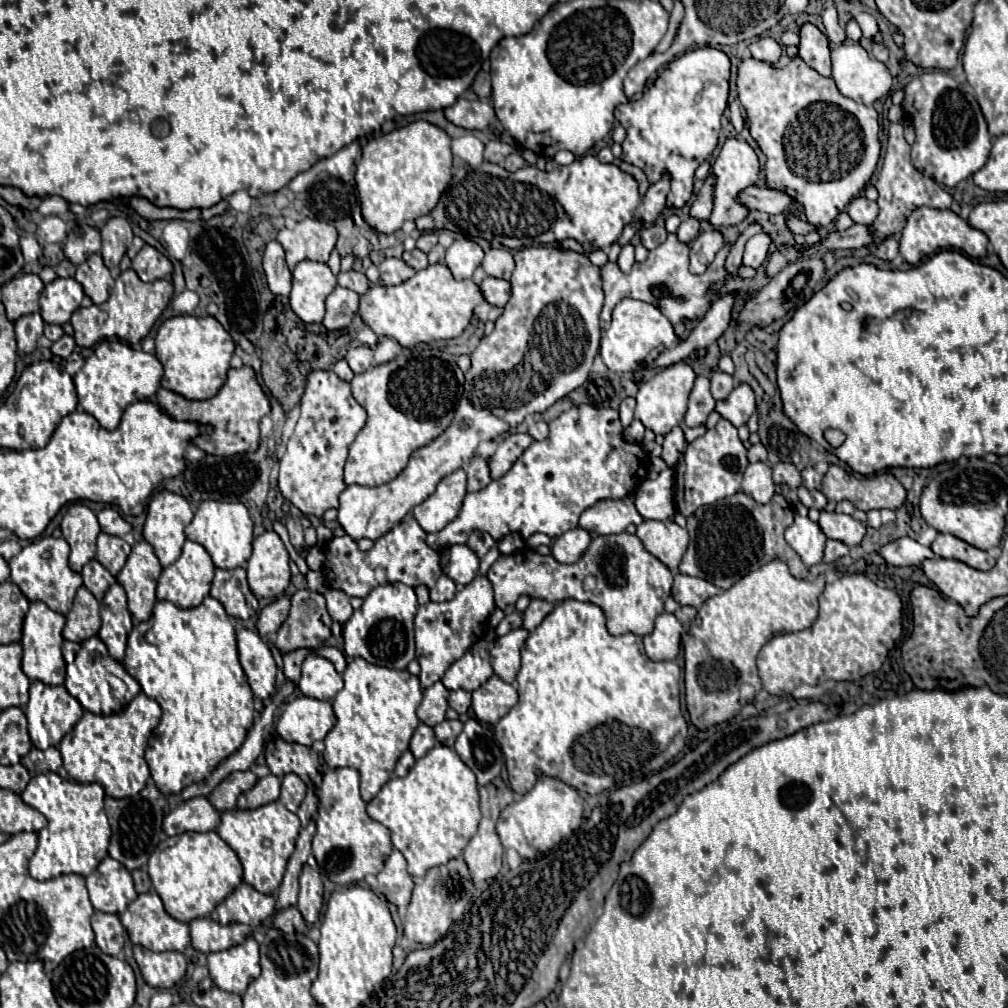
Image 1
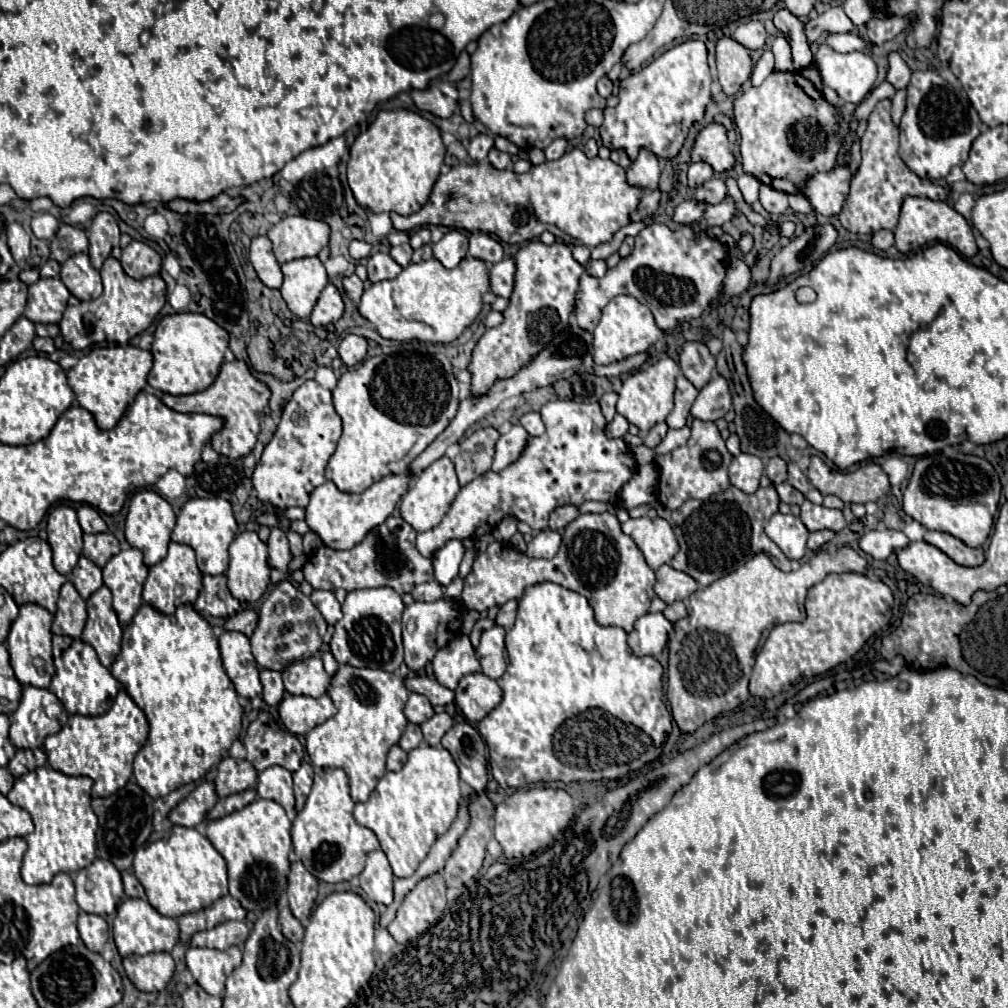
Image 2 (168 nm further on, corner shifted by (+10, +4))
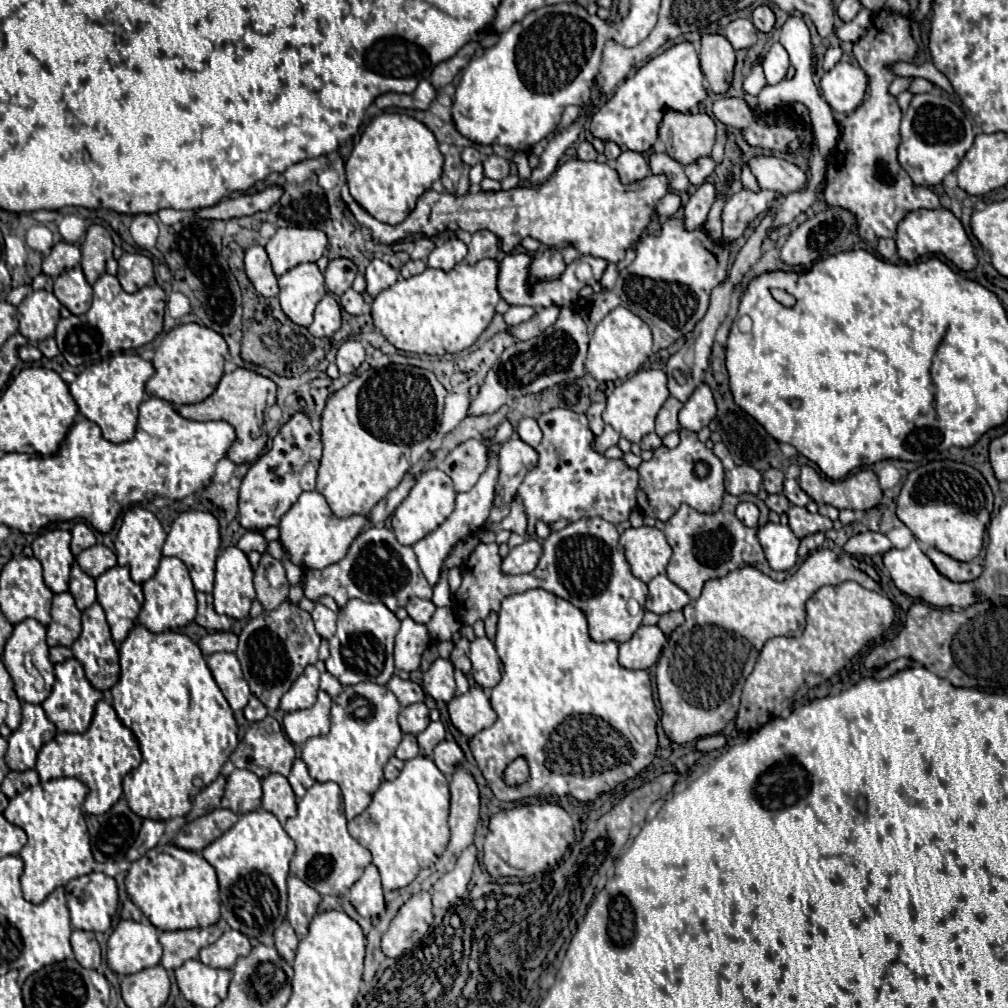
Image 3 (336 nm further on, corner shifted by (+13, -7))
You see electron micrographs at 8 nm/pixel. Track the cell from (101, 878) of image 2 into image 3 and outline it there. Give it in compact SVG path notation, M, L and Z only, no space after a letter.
M102 872L74 878L66 886L66 902L74 928L106 932L119 908L116 882Z

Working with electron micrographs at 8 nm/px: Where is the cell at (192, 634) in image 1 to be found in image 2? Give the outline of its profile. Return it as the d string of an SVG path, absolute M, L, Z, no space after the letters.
M143 603L133 621L123 627L121 651L111 665L111 673L145 711L149 721L147 743L135 755L133 765L133 775L147 795L157 799L181 785L197 781L227 757L233 739L237 739L241 731L243 707L239 705L239 695L223 669L219 641L213 635L213 627L191 603L179 605L173 615L165 615L149 603Z

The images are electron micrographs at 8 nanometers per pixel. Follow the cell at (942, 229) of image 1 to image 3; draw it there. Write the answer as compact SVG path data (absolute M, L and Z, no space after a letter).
M946 208L910 212L898 226L896 246L898 246L900 258L906 262L916 262L918 258L928 256L928 254L942 254L948 262L952 262L956 268L960 268L964 272L974 270L974 266L976 266L974 248L972 248L972 242L966 234L962 222Z

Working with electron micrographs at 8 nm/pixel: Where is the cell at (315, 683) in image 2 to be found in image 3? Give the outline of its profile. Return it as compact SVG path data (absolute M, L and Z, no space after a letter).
M308 666L298 676L298 680L292 684L292 688L282 696L280 708L284 712L294 712L294 710L310 708L316 702L318 686L320 686L320 672L314 666Z

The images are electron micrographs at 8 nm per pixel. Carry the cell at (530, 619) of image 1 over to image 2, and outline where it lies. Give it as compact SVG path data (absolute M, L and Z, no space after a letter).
M507 601L503 607L501 607L501 611L499 611L499 615L497 615L497 625L501 625L501 627L505 627L505 629L511 629L511 625L515 623L515 617L517 617L517 601Z

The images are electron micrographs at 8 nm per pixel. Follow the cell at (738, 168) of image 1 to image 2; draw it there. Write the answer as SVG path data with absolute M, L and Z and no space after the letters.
M717 123L707 125L695 141L691 159L709 163L717 175L729 173L735 167L735 155L733 155L731 143L727 139L725 127L717 125Z

